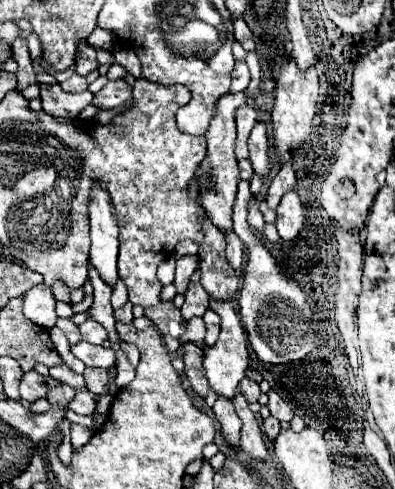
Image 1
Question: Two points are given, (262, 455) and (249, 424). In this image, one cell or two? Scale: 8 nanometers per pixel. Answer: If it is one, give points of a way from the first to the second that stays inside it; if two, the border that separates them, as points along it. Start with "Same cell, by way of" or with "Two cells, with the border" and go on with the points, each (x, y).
Same cell, by way of (256, 440)

